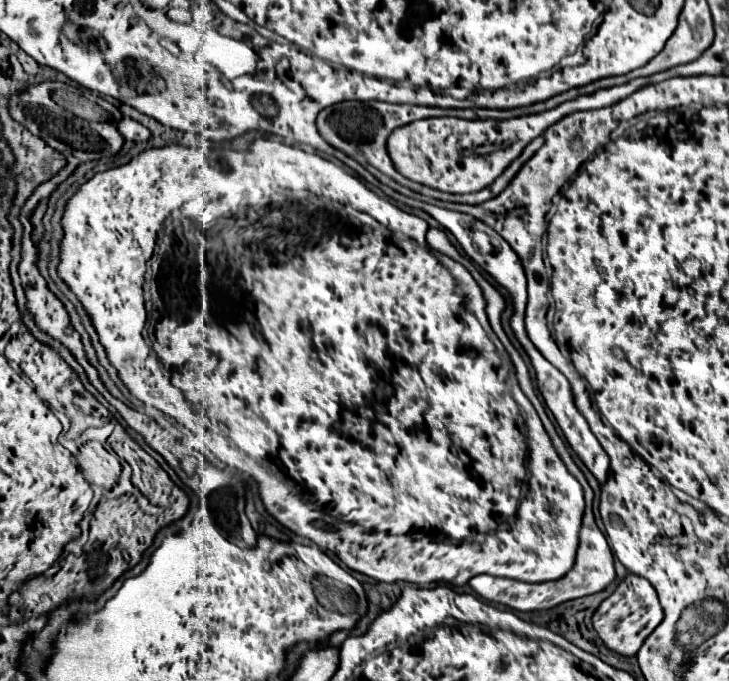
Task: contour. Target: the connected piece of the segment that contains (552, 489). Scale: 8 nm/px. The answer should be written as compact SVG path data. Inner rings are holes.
M177 131L174 143L164 148L146 150L124 166L98 172L92 180L82 184L78 192L68 200L66 214L62 218L64 240L60 254L62 262L58 266L58 272L92 316L96 332L100 334L100 342L104 344L110 362L116 366L120 378L130 388L130 392L136 398L140 394L145 404L167 412L170 419L170 414L176 416L176 420L182 424L188 424L192 420L190 404L186 400L192 400L192 406L194 410L198 410L198 414L210 410L210 420L218 422L230 444L242 452L226 456L230 458L228 464L256 478L260 498L266 510L294 534L310 538L322 550L330 550L332 554L336 554L348 568L362 572L374 580L390 584L402 580L410 584L444 582L450 586L464 586L476 574L504 576L522 582L546 582L562 578L572 568L578 550L578 530L582 528L584 510L582 486L558 458L534 406L520 392L514 370L502 368L502 361L510 361L504 346L497 336L496 342L492 344L480 322L474 322L474 316L466 308L464 294L454 284L452 274L442 266L434 252L428 250L428 224L414 214L402 212L384 198L378 198L359 177L348 173L341 163L318 156L316 150L310 146L298 142L287 143L280 136L266 133L258 136L251 148L235 149L232 141L229 143L229 150L226 150L213 146L212 140L204 138L202 134L198 134L196 143L196 135L192 133L194 132ZM166 226L168 248L160 256L162 264L156 270L158 294L154 294L156 300L152 300L152 308L146 318L142 290L146 262L152 256L156 242L162 240ZM146 320L150 320L150 344L154 346L158 357L151 345L142 338ZM254 458L260 462L278 462L284 474L296 482L296 486L290 486L272 470L266 470L266 466L258 466ZM402 550L406 550L406 570L402 570Z

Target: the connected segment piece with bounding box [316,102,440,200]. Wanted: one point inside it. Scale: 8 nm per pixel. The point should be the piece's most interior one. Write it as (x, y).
(355, 128)

